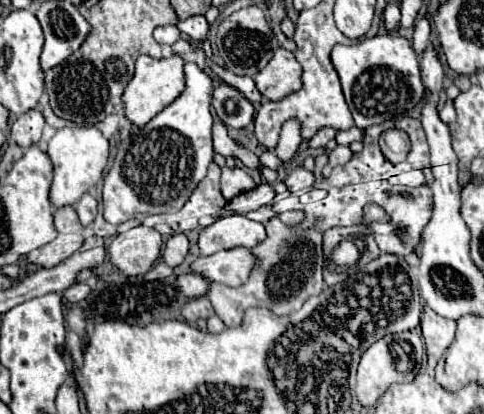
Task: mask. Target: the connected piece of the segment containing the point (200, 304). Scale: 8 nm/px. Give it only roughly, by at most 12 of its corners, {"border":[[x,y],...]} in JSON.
{"border":[[208,297],[190,299],[182,317],[196,323],[212,315]]}

